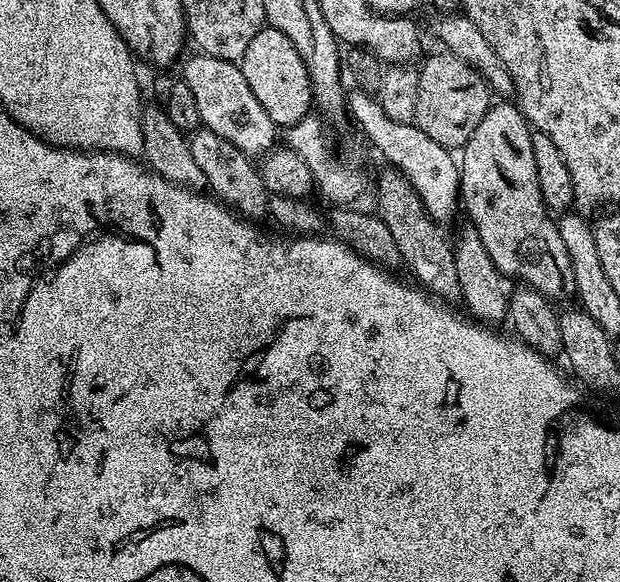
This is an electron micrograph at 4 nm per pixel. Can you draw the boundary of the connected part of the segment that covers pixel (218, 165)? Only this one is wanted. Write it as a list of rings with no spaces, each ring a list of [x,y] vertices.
[[[205,129],[194,131],[188,140],[193,160],[200,165],[200,170],[206,178],[206,187],[213,196],[225,203],[227,207],[237,211],[244,219],[265,220],[268,215],[268,192],[262,180],[262,172],[256,166],[255,160],[240,149],[236,149],[232,141],[224,141],[224,137]]]

